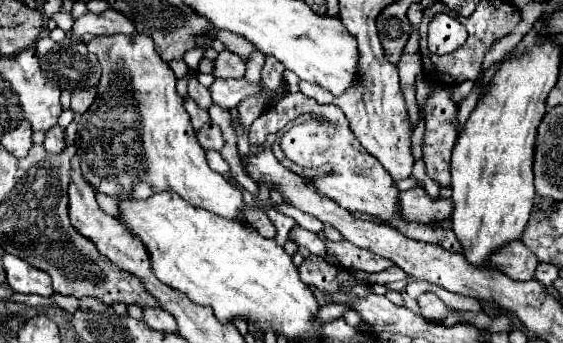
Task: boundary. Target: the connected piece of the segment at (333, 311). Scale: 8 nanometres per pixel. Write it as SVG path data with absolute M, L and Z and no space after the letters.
M325 304L325 306L321 306L317 326L319 326L319 324L325 324L325 322L331 322L331 320L341 318L341 314L343 314L347 308L349 308L349 306L343 306L343 304Z

